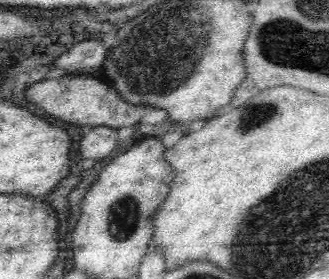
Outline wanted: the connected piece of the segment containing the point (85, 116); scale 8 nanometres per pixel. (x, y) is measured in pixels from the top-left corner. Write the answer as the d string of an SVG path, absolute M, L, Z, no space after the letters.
M96 72L91 75L63 75L59 79L39 81L27 89L27 99L33 101L37 107L41 107L47 115L79 127L103 125L119 130L121 127L133 126L149 111L153 111L153 106L138 106L127 102L111 82L105 83L97 79Z

